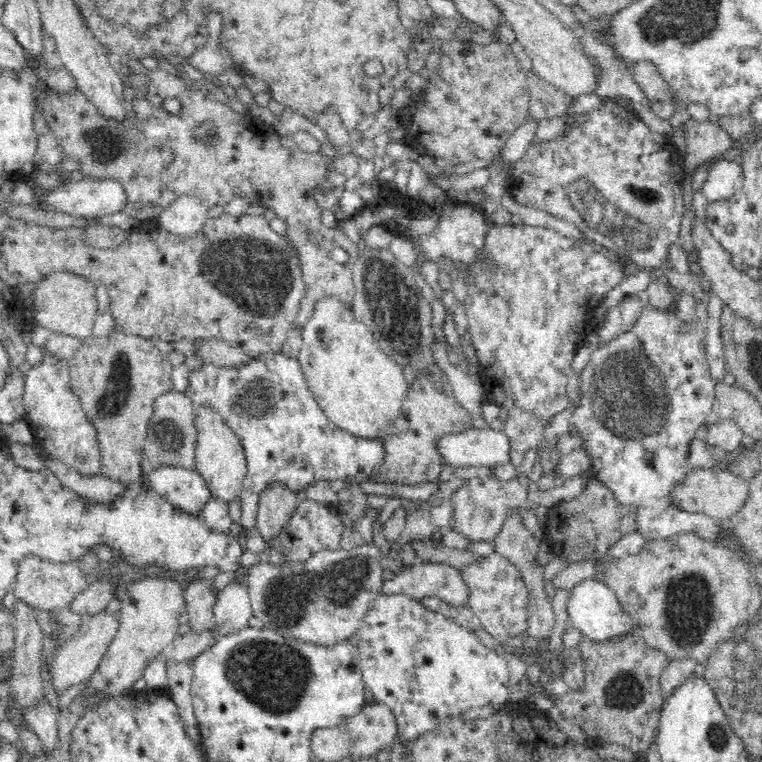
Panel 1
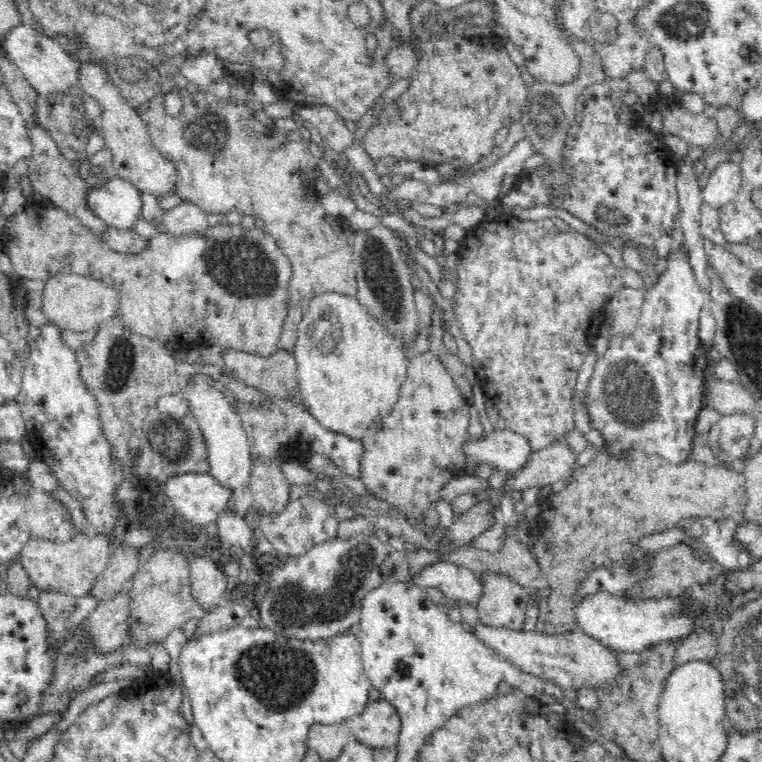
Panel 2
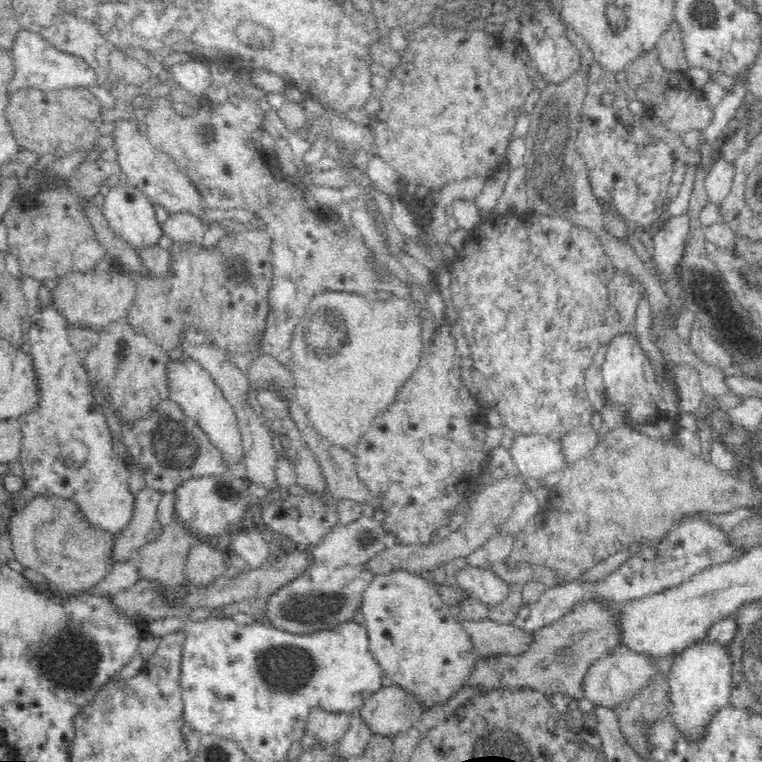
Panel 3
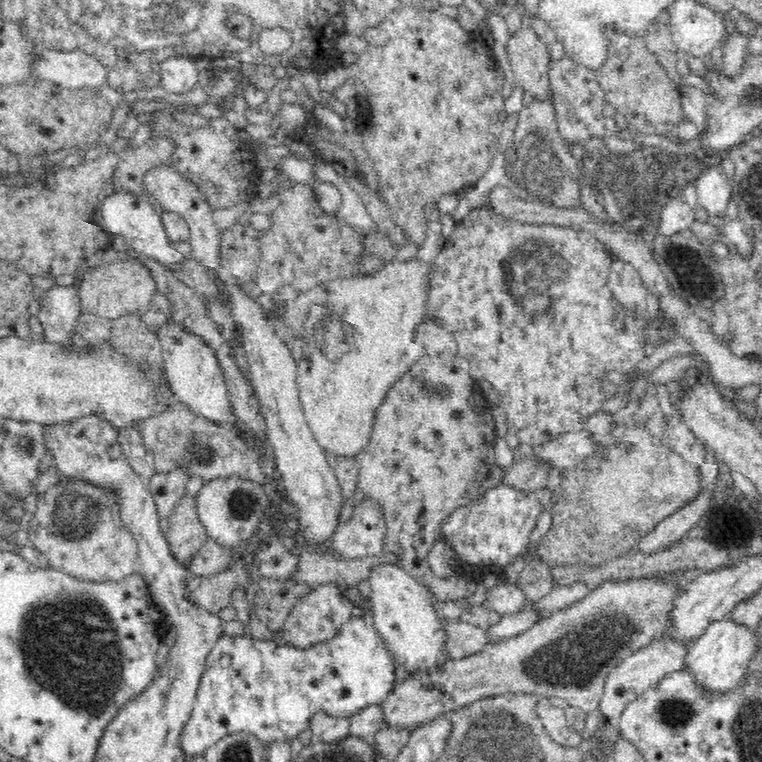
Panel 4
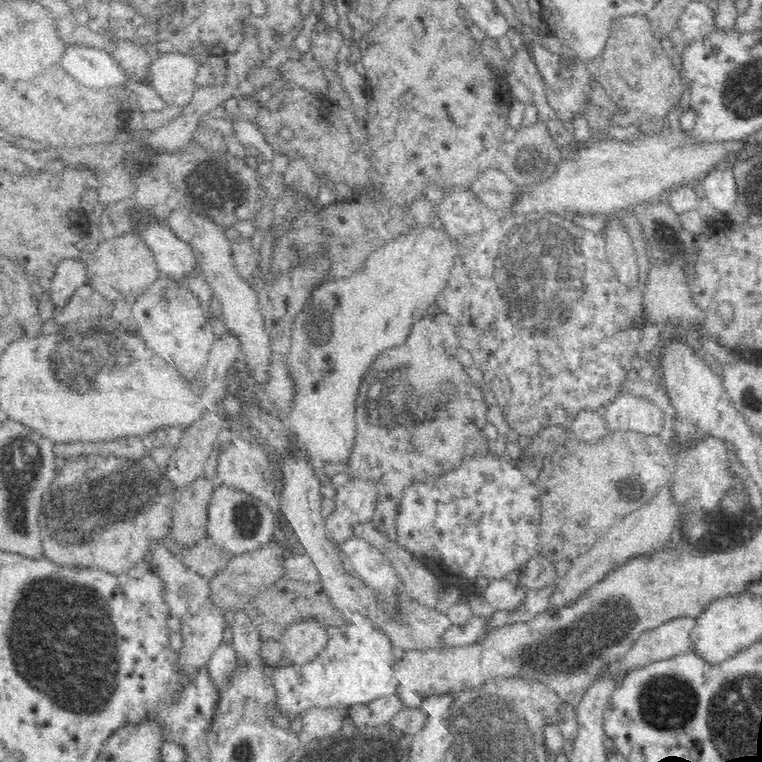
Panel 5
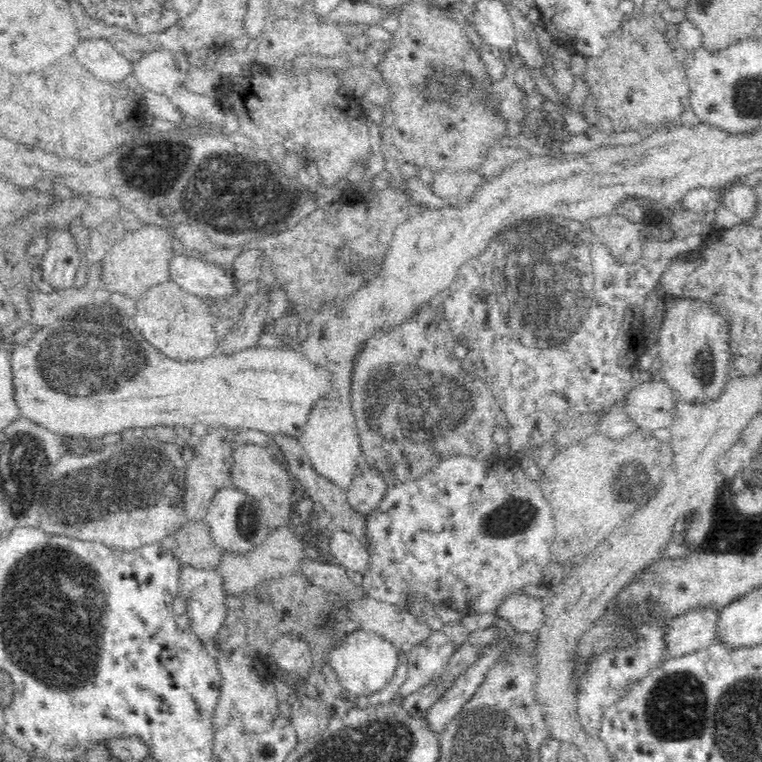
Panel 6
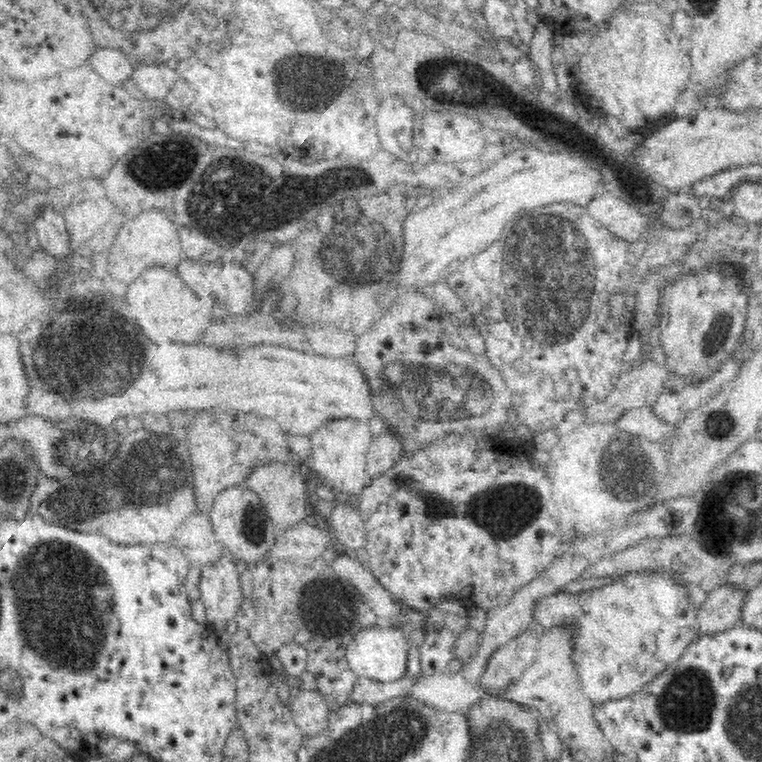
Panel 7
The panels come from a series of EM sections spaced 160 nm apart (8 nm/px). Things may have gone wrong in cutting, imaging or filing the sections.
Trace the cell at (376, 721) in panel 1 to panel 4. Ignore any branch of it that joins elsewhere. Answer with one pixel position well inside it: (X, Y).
(568, 655)

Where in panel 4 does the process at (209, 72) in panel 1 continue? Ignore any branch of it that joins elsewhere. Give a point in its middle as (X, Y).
(178, 76)

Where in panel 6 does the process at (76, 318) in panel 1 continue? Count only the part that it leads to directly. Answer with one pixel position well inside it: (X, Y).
(141, 259)

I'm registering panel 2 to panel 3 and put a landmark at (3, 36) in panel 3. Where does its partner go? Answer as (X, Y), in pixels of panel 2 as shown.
(8, 39)

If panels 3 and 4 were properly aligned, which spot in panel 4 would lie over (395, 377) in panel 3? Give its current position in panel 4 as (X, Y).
(398, 375)

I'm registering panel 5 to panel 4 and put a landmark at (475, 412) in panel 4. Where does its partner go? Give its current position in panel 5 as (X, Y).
(463, 404)

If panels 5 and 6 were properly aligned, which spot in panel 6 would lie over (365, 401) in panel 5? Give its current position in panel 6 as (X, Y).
(367, 410)

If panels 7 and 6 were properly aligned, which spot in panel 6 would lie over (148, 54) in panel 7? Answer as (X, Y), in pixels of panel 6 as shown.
(146, 42)

